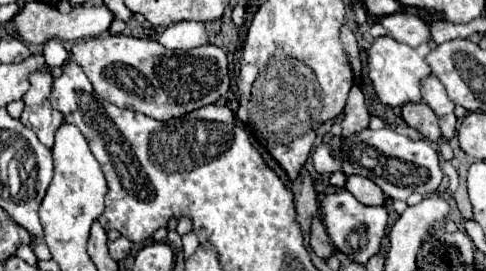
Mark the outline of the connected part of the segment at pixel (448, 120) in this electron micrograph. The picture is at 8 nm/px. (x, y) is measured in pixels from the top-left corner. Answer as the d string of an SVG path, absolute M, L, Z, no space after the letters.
M451 113L451 115L445 115L445 117L441 117L439 119L439 127L441 127L441 131L443 131L443 139L447 139L447 141L451 141L453 137L455 137L455 123L457 123L457 117Z

